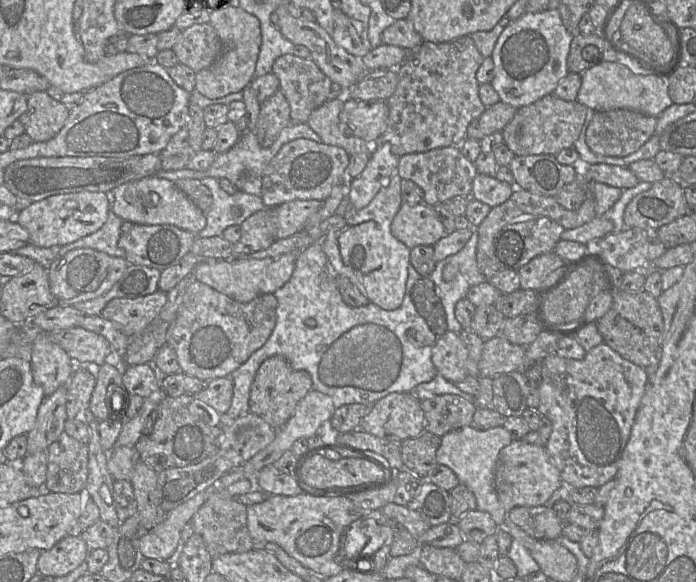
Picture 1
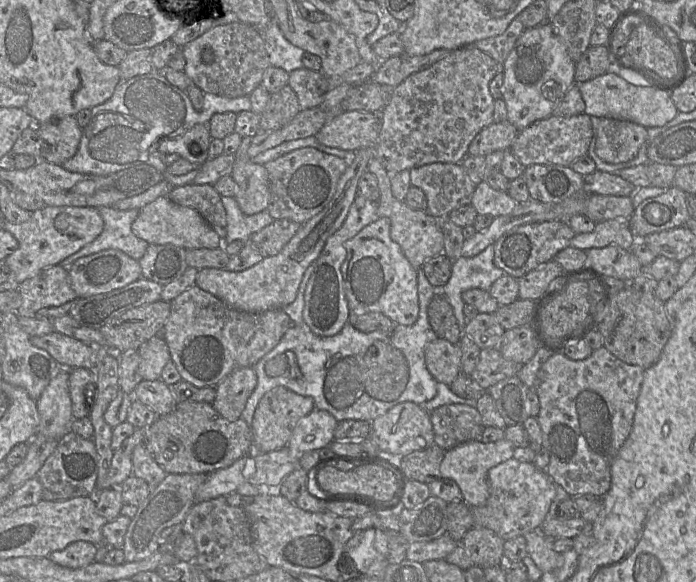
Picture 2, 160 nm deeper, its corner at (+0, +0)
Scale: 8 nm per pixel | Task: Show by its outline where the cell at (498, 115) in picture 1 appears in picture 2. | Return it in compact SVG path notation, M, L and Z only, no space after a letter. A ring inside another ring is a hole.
M508 120L493 122L482 129L472 140L468 155L486 156L494 151L508 151L517 134L518 130Z

